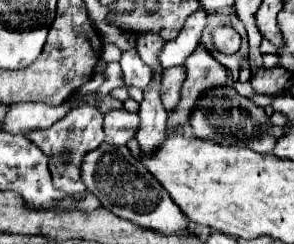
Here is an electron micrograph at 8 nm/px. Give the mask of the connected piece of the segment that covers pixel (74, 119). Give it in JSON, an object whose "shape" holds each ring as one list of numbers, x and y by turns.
{"shape":[[76,107,72,109,64,119,54,123,50,129,34,131,28,135,32,143,36,143,44,153,50,155,52,165,52,179,58,189,64,189,64,193,80,193,86,189,86,185,80,179,80,159,86,151,96,149,104,141,102,131,102,113,96,107]]}

